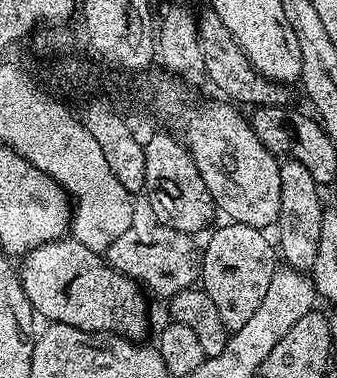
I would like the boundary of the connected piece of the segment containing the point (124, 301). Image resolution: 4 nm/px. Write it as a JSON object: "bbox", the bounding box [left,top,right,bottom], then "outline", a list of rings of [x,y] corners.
{"bbox":[19,237,148,340],"outline":[[[65,237],[43,243],[29,251],[19,264],[20,284],[33,312],[48,323],[70,325],[74,329],[120,335],[143,340],[148,331],[146,292],[130,277],[118,273],[97,252],[86,249],[76,239]]]}

